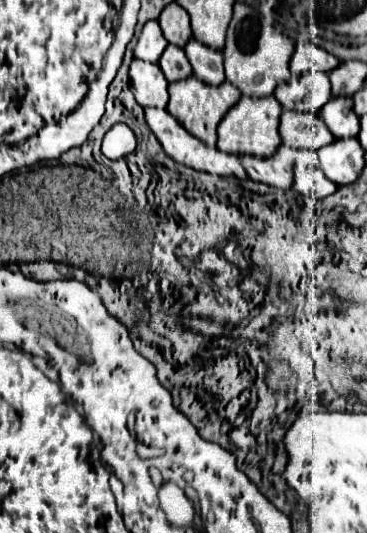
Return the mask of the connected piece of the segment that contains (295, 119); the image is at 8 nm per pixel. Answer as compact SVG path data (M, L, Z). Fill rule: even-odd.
M283 111L281 113L281 127L279 127L283 145L293 149L311 149L317 151L323 145L335 141L327 125L319 115L311 113L295 113Z

